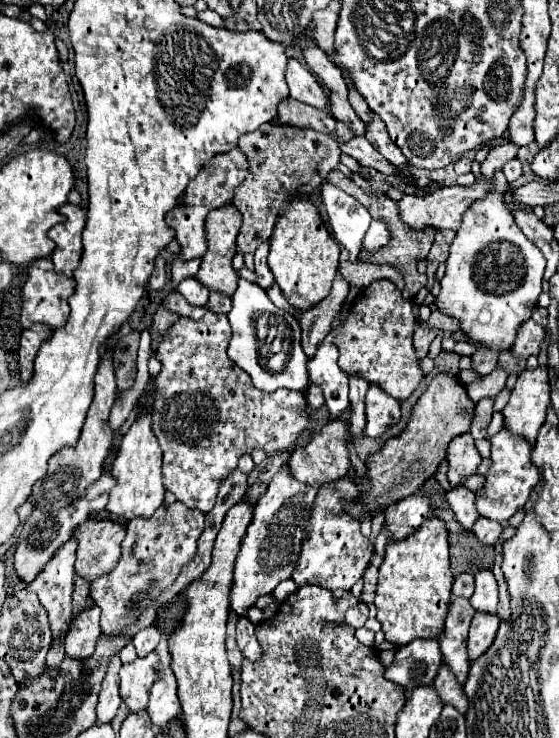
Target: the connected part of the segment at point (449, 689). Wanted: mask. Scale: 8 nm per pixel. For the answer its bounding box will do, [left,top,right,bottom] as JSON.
[433,665,469,713]

